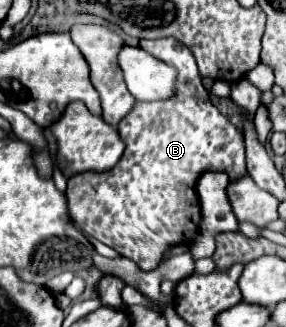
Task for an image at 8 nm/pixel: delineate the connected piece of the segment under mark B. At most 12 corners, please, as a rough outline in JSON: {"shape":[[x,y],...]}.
{"shape":[[176,39],[140,47],[176,95],[118,125],[126,151],[70,177],[70,217],[140,269],[192,243],[206,171],[248,175],[244,133]]}

